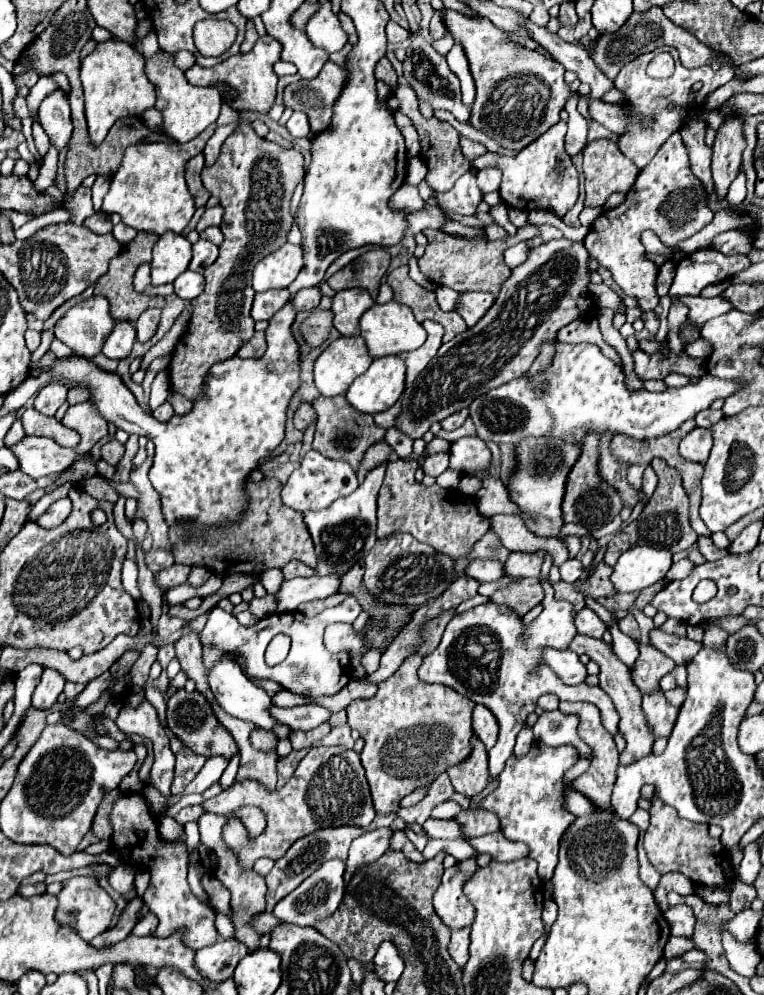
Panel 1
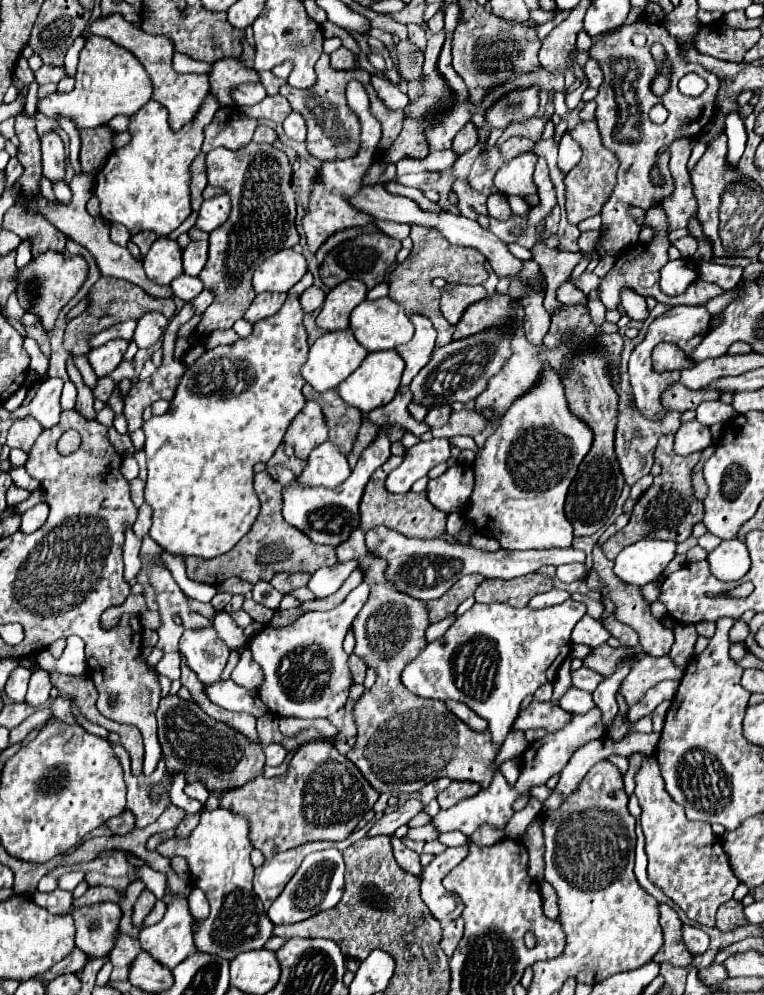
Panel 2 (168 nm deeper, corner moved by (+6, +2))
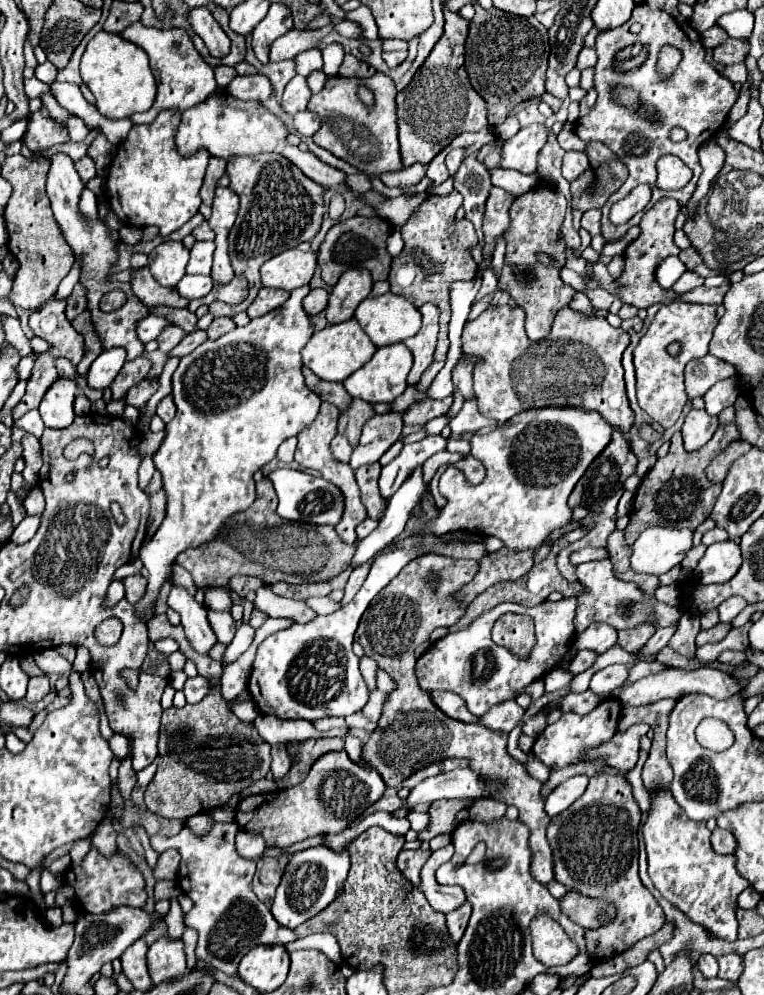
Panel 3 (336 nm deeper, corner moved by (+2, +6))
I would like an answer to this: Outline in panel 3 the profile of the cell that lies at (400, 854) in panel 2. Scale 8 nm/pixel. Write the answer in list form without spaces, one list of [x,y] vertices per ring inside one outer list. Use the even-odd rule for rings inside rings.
[[[420,849],[418,851],[402,851],[398,855],[398,869],[414,887],[420,885],[420,869],[428,857],[430,857],[430,851],[420,851]]]

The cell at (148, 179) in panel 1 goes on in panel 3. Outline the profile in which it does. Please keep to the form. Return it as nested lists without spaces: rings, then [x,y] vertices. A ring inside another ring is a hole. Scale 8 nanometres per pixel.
[[[162,111],[150,125],[134,125],[128,137],[118,145],[114,163],[111,164],[106,179],[106,187],[110,193],[110,207],[118,215],[118,219],[134,227],[154,225],[160,229],[162,237],[174,233],[198,213],[200,187],[210,159],[208,153],[198,153],[194,157],[178,157],[178,151],[174,149],[174,129],[178,129],[178,121],[180,121],[180,111]]]

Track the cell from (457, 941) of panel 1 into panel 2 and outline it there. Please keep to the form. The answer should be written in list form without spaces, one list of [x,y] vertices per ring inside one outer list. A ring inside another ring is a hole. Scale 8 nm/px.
[[[458,919],[458,921],[452,921],[452,923],[444,925],[440,947],[444,949],[444,953],[446,953],[448,957],[452,957],[452,955],[454,955],[454,951],[456,951],[456,947],[458,947],[458,943],[460,943],[460,939],[462,939],[462,931],[464,931],[464,921],[462,921],[462,919]]]

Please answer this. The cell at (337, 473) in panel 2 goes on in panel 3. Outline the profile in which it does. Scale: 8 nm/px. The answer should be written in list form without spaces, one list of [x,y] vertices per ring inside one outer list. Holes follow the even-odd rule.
[[[336,435],[330,443],[330,449],[332,449],[332,455],[340,461],[340,463],[348,463],[350,461],[350,453],[352,453],[352,447],[348,443],[348,439],[344,435]]]

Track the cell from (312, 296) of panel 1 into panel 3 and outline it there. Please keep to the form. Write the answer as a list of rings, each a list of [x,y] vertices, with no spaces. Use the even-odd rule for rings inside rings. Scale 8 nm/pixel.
[[[312,289],[304,299],[304,309],[308,315],[318,315],[326,309],[328,303],[328,291],[326,289]]]

